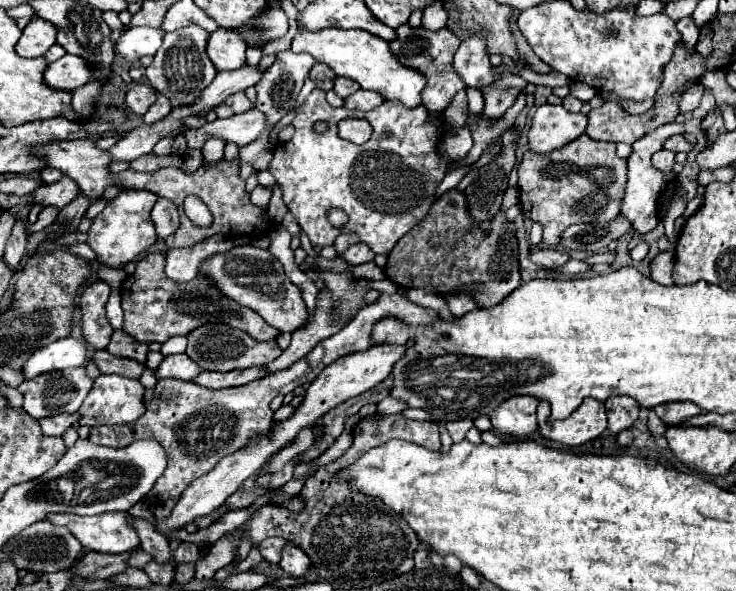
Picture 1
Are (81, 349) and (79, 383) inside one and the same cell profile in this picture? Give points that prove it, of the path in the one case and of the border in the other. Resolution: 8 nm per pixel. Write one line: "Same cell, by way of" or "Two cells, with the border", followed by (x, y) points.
Two cells, with the border (21, 380), (29, 381), (33, 378), (41, 377), (41, 374), (48, 374), (53, 373), (54, 371), (83, 367)

